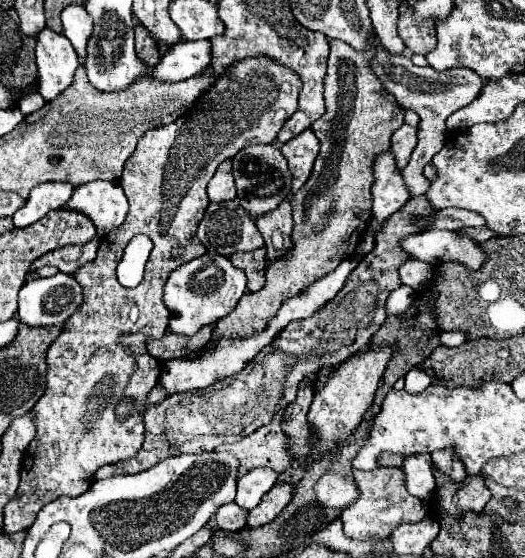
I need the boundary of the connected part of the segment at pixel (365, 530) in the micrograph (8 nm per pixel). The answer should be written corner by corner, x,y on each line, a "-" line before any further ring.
379,467
379,469
367,471
367,473
353,471
353,475
355,475
355,483
357,483
361,495
355,503
345,507
343,513
339,515
347,537
363,539
363,541
369,537
375,537
377,541
383,541
401,523
417,523
417,521
425,519
427,511
423,509
421,499
415,499
413,495
409,495
407,489
403,487
403,473
399,471
399,467

